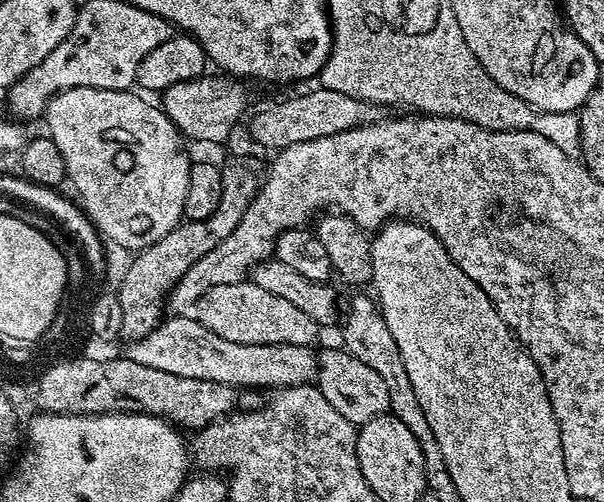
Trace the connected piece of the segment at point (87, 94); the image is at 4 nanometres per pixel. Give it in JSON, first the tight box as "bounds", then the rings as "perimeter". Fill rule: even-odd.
{"bounds":[43,87,190,251],"perimeter":[[[79,87],[68,89],[62,93],[57,93],[49,101],[49,105],[44,111],[43,122],[47,128],[47,136],[53,140],[55,147],[59,149],[61,162],[65,164],[65,176],[68,184],[73,184],[73,189],[77,192],[76,200],[79,202],[79,209],[86,213],[88,224],[100,234],[102,238],[110,245],[118,245],[121,249],[133,249],[132,251],[140,251],[146,249],[148,245],[154,245],[159,239],[163,239],[163,235],[167,235],[167,231],[171,231],[180,225],[185,216],[185,199],[187,195],[187,179],[189,178],[190,158],[185,158],[185,153],[181,150],[182,142],[179,140],[177,128],[171,123],[168,115],[163,112],[156,104],[148,105],[144,101],[144,96],[138,95],[133,91],[120,89],[119,91],[103,91],[102,89],[91,89],[89,87]]]}

